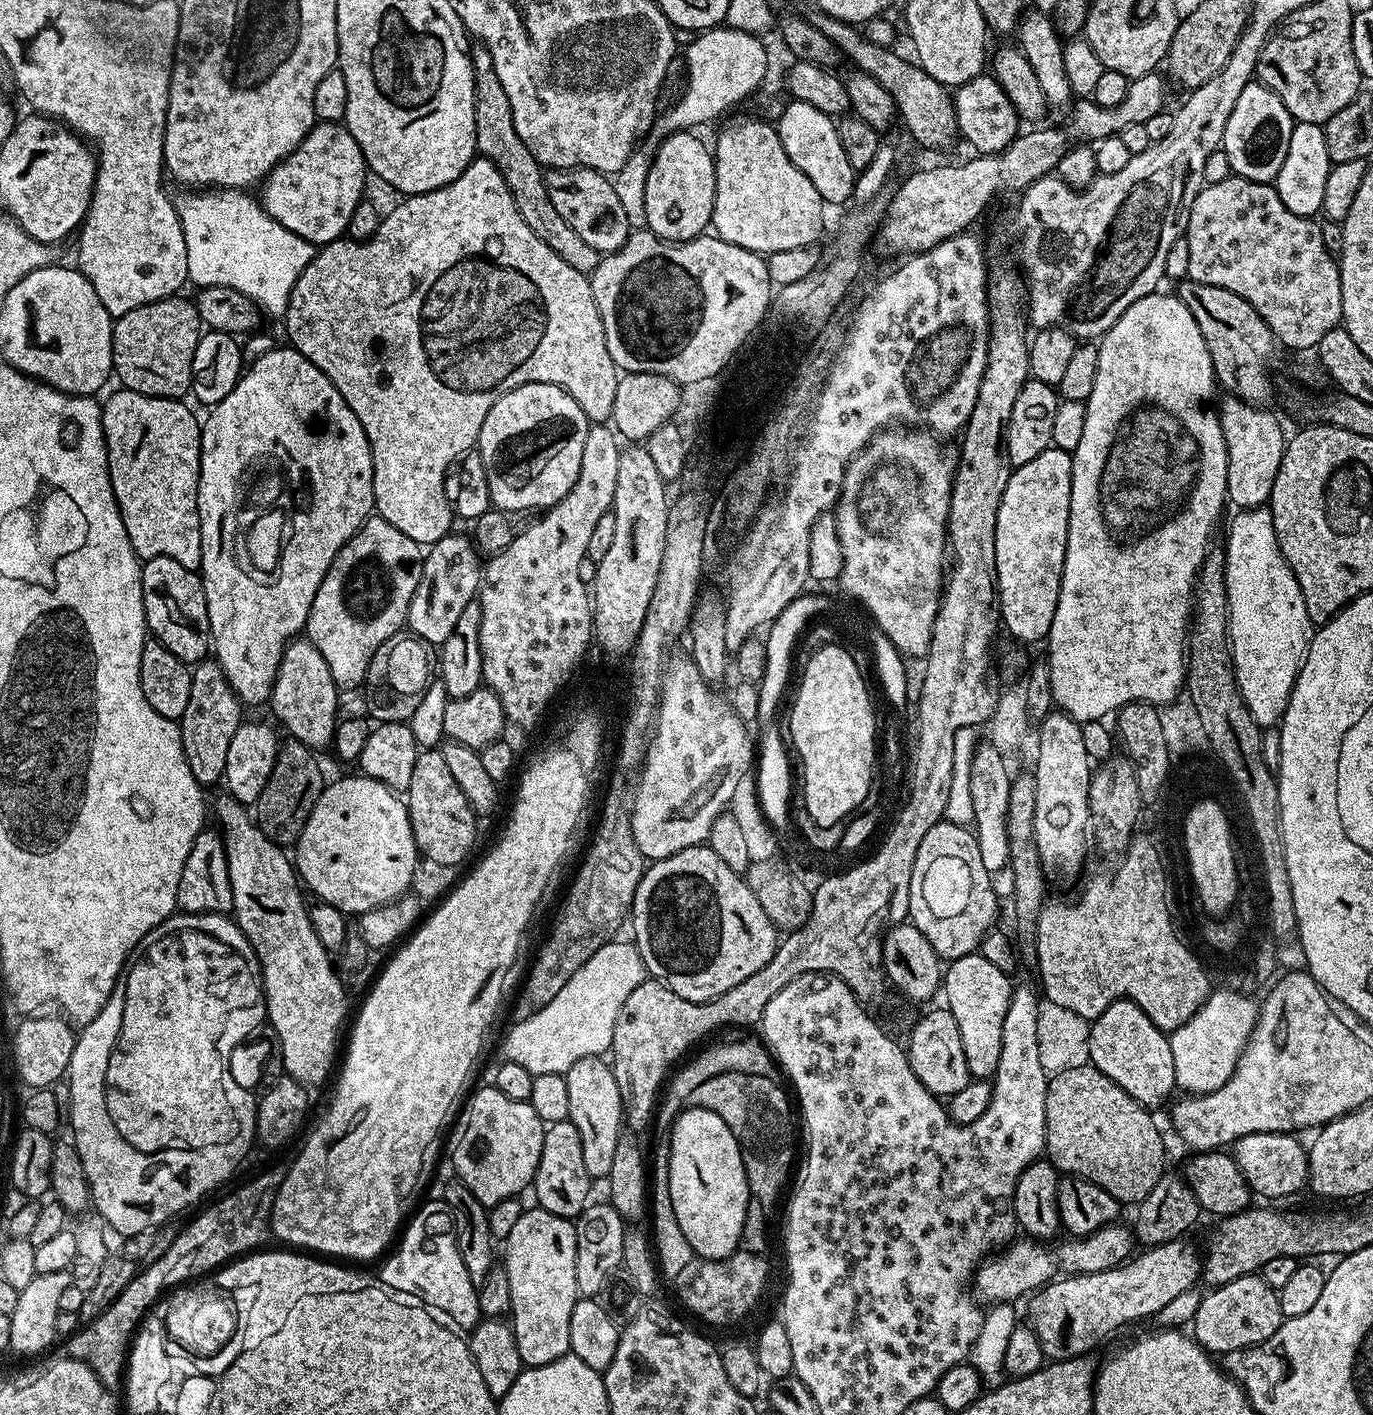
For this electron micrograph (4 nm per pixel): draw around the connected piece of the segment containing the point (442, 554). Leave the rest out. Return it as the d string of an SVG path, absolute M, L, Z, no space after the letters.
M449 534L431 545L424 558L424 577L410 598L407 627L434 646L442 645L458 623L462 610L477 599L482 583L482 556L473 541L464 536Z

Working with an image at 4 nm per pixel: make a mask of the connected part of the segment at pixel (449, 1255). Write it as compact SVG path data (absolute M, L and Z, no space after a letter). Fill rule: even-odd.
M436 1198L422 1205L402 1236L403 1232L399 1237L400 1245L399 1240L395 1245L396 1253L378 1269L381 1282L401 1295L420 1301L438 1326L461 1334L471 1332L482 1319L476 1297L477 1285L470 1282L470 1274L466 1274L466 1266L462 1266L452 1212L443 1199Z

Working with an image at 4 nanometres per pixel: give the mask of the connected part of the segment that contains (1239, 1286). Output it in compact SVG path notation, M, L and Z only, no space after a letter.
M1263 1275L1234 1278L1234 1282L1213 1287L1209 1292L1212 1293L1201 1299L1198 1314L1190 1325L1196 1343L1209 1354L1223 1354L1261 1344L1276 1333L1282 1322L1277 1289L1271 1288Z

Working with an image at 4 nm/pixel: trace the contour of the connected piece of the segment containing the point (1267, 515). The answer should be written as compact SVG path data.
M1267 507L1250 508L1240 510L1235 513L1232 525L1228 528L1228 548L1223 549L1224 554L1224 573L1226 574L1226 594L1228 595L1228 642L1232 650L1232 666L1236 670L1236 684L1240 688L1242 698L1254 718L1254 722L1259 724L1261 729L1279 725L1284 718L1284 711L1288 705L1288 699L1292 693L1292 687L1296 681L1296 675L1300 672L1300 665L1304 663L1308 655L1308 645L1312 642L1314 635L1314 625L1310 614L1306 614L1306 602L1302 598L1302 590L1298 586L1298 578L1290 570L1282 550L1278 546L1278 538L1274 534L1274 522L1272 521L1271 511Z

